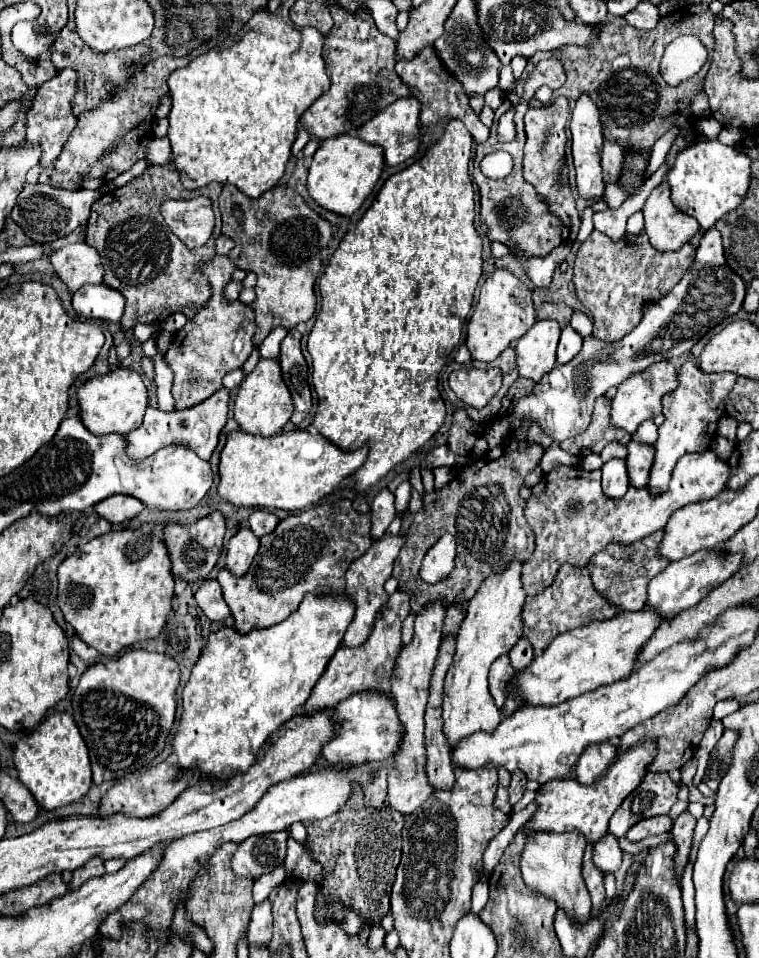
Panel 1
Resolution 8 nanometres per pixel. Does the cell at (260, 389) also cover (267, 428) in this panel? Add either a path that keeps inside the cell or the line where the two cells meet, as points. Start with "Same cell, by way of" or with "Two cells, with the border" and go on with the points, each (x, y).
Same cell, by way of (259, 407)

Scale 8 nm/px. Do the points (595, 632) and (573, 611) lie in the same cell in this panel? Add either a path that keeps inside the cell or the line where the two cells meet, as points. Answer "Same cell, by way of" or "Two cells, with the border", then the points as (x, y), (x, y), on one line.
Two cells, with the border (536, 654), (546, 650), (547, 646), (550, 646), (550, 643), (559, 637), (559, 634), (586, 626), (594, 621), (610, 620), (622, 611)

